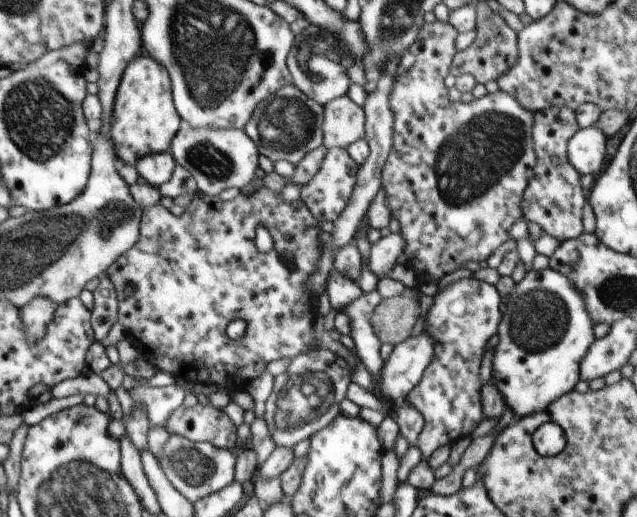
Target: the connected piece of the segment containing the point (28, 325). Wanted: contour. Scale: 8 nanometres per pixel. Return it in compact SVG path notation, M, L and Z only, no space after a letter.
M34 298L22 308L22 323L28 339L37 342L46 335L48 324L55 317L56 307L48 298Z

